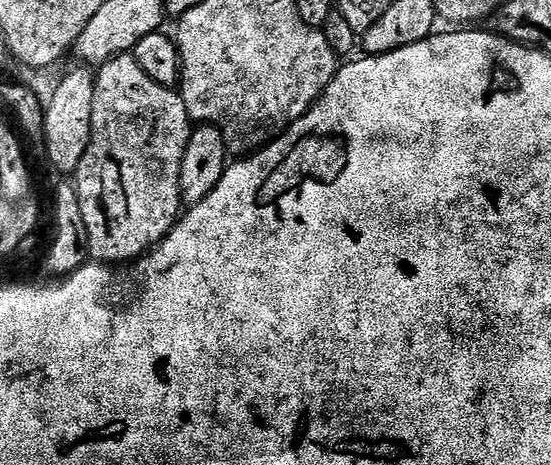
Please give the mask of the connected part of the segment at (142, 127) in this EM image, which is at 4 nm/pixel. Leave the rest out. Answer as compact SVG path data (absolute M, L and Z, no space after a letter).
M132 53L120 54L110 59L109 62L96 71L95 75L93 134L90 136L90 146L82 157L82 162L78 164L75 173L75 179L77 179L75 195L81 203L81 214L86 225L87 236L89 237L89 258L101 264L114 264L113 262L125 262L128 258L140 259L148 254L154 246L158 246L173 231L173 227L176 226L178 217L183 210L181 201L183 156L185 155L189 138L193 135L194 127L191 125L191 119L187 112L187 104L183 104L180 93L176 89L163 84L155 84L155 80L151 80L151 76L147 76L147 72L143 72L143 68L139 68L139 64L133 58Z

